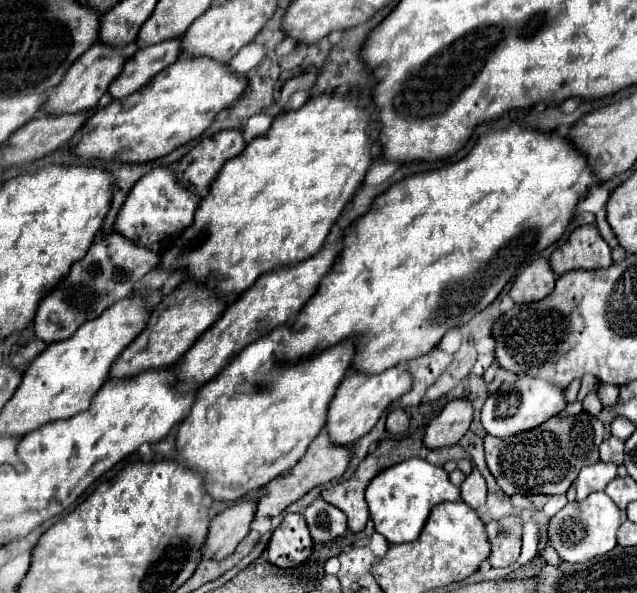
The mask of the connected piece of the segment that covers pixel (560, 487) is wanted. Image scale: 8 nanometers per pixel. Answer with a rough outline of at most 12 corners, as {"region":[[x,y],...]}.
{"region":[[551,417],[485,461],[507,495],[567,493],[599,461],[603,423]]}

